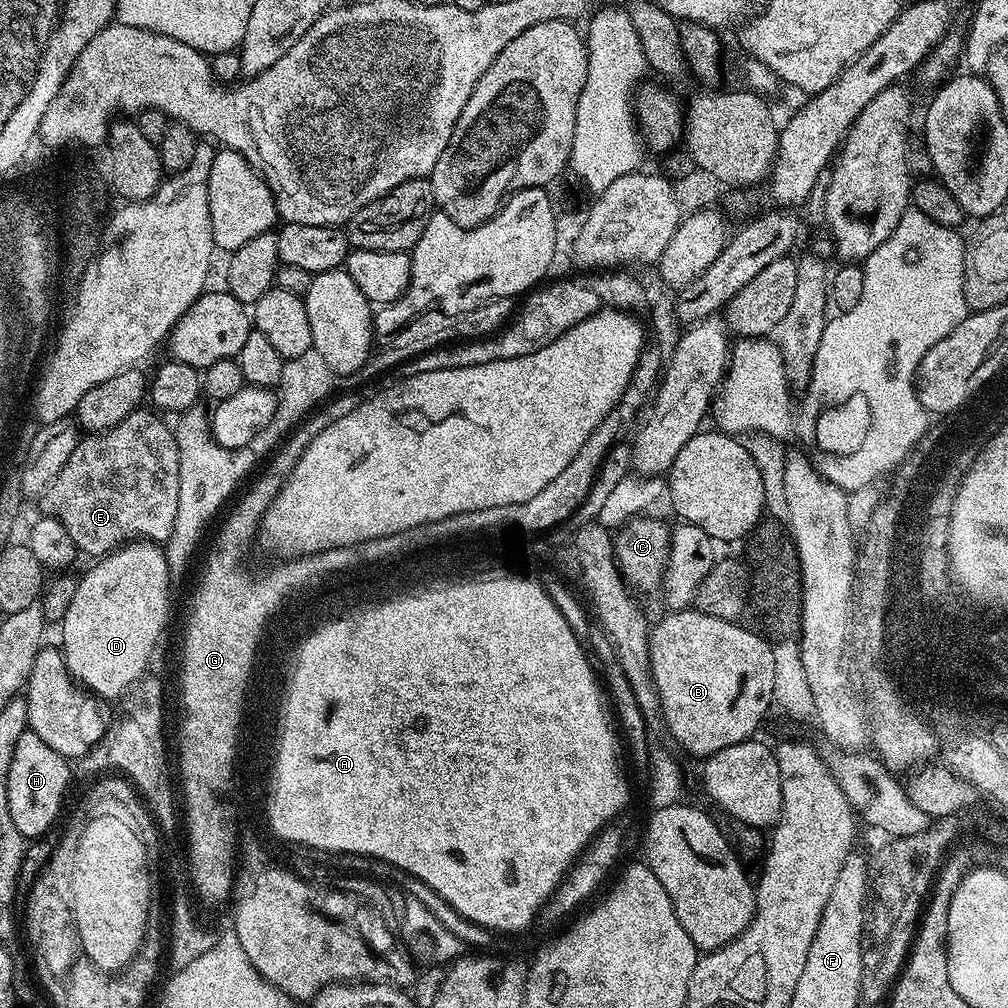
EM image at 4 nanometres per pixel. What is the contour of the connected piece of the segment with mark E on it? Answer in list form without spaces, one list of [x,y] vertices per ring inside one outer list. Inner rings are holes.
[[[141,406],[122,418],[118,426],[85,435],[74,446],[74,454],[66,458],[58,478],[39,497],[43,515],[58,518],[83,555],[85,552],[91,558],[99,558],[129,542],[167,542],[170,538],[178,514],[178,446],[175,431],[169,425],[167,428],[163,419],[163,415]]]

